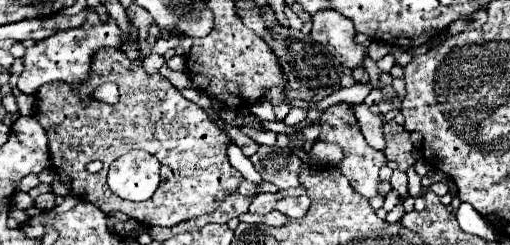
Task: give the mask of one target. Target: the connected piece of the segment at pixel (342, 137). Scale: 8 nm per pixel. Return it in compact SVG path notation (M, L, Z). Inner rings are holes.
M336 103L336 105L328 107L322 113L322 117L320 117L320 125L322 125L322 133L320 133L318 139L320 141L328 141L328 143L336 143L336 145L340 145L344 149L344 161L338 167L344 173L344 177L350 181L352 189L356 193L360 193L362 197L366 197L366 199L378 195L378 181L380 181L378 179L378 171L386 163L386 157L384 157L384 153L372 149L366 143L360 127L358 127L358 119L354 117L352 105L348 105L348 103Z

